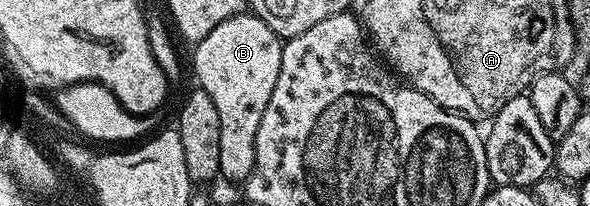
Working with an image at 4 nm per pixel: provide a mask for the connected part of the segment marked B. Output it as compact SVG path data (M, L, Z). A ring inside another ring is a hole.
M232 16L207 38L196 41L193 52L193 72L197 75L200 91L215 102L219 113L219 170L220 179L240 185L249 177L255 166L255 134L263 122L263 110L271 102L271 90L279 79L282 37L277 36L257 16Z

